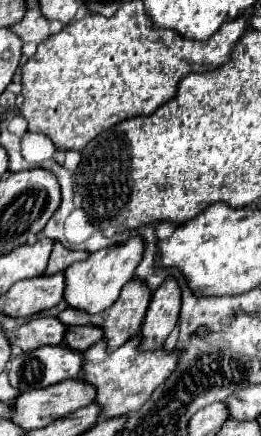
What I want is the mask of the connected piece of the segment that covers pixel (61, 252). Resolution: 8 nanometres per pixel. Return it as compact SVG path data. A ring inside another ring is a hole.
M55 242L53 246L53 252L51 252L51 258L49 258L49 264L47 264L47 270L45 274L57 274L57 272L63 272L67 266L71 266L73 262L79 262L79 260L87 260L91 254L87 252L79 252L79 250L67 250L61 242Z

